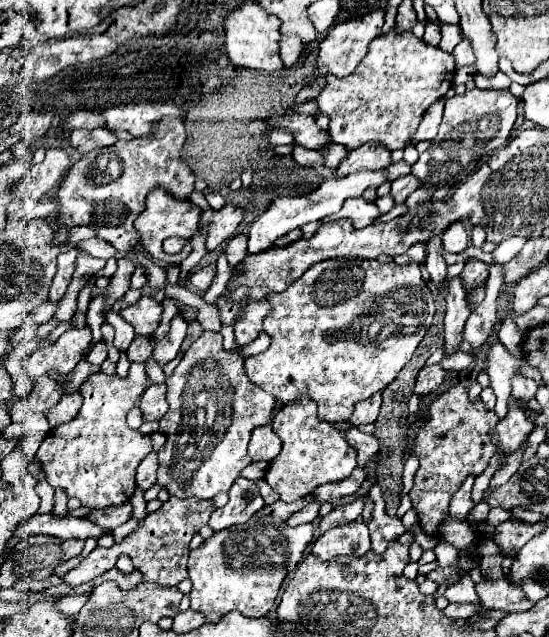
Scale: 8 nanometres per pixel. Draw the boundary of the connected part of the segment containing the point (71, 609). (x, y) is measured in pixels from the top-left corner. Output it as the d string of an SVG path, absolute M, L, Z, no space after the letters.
M83 592L83 594L73 594L73 596L61 596L57 608L65 614L65 616L77 616L79 610L85 606L85 602L89 600L91 592Z

